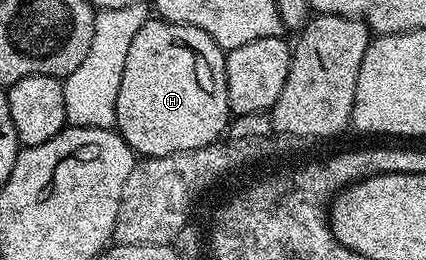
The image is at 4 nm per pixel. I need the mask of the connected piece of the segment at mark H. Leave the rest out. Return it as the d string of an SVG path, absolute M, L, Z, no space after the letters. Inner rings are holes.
M158 17L148 19L145 25L141 25L141 29L137 29L136 35L133 36L133 41L129 44L129 54L125 61L125 73L121 77L121 89L117 92L117 117L115 118L115 127L120 137L130 145L136 156L149 159L153 157L169 157L173 153L181 153L182 151L196 151L210 143L220 142L228 130L229 120L233 115L231 106L229 105L229 97L227 96L226 64L227 57L223 48L215 44L213 37L209 37L209 33L205 33L193 25L170 23Z

